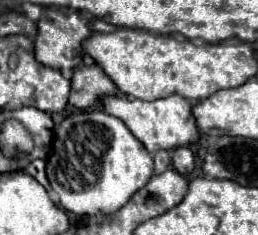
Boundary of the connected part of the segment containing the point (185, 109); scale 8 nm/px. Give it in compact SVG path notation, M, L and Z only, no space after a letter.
M102 95L100 101L102 101L102 107L106 109L106 113L122 119L126 123L126 127L132 131L132 135L150 153L154 153L158 149L172 149L172 147L188 145L188 143L198 141L198 137L200 137L194 117L192 117L192 105L180 95L170 95L170 97L156 99L156 101L128 99L122 95Z

